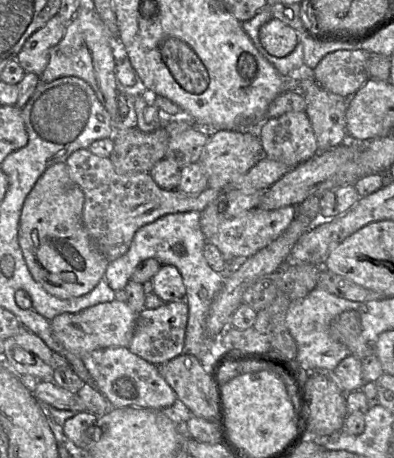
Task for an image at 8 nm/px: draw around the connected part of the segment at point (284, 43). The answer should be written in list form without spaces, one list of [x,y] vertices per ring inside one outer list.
[[[271,19],[260,28],[259,39],[270,55],[283,58],[295,50],[301,34],[278,19]]]

